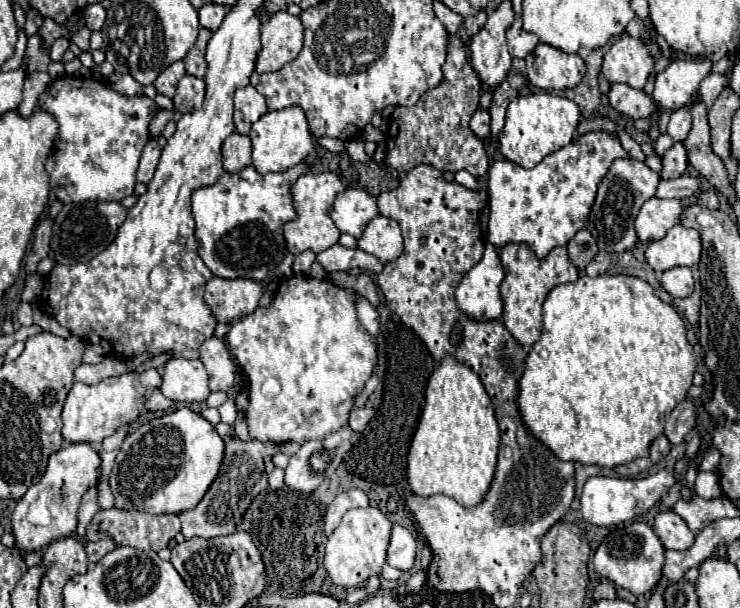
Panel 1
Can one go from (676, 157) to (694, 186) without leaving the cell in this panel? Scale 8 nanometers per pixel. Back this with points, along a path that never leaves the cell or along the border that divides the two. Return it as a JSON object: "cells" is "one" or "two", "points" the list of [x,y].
{"cells":"two","points":[[661,179],[666,180],[678,178],[680,177],[680,175],[683,175],[685,172],[689,171]]}

